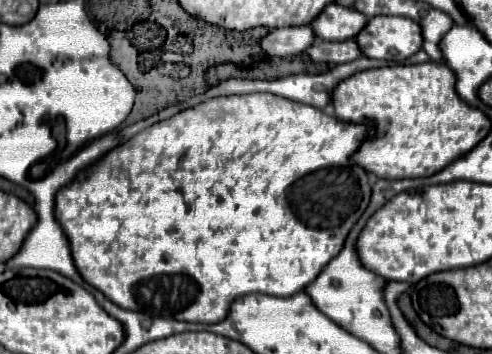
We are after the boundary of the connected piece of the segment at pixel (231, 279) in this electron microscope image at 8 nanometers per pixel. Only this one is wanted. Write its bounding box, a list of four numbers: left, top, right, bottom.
[55,94,369,324]

